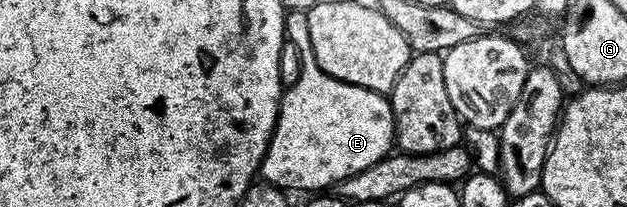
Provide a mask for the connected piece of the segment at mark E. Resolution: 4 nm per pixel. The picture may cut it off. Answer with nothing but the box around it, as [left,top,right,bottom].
[261,37,395,191]

